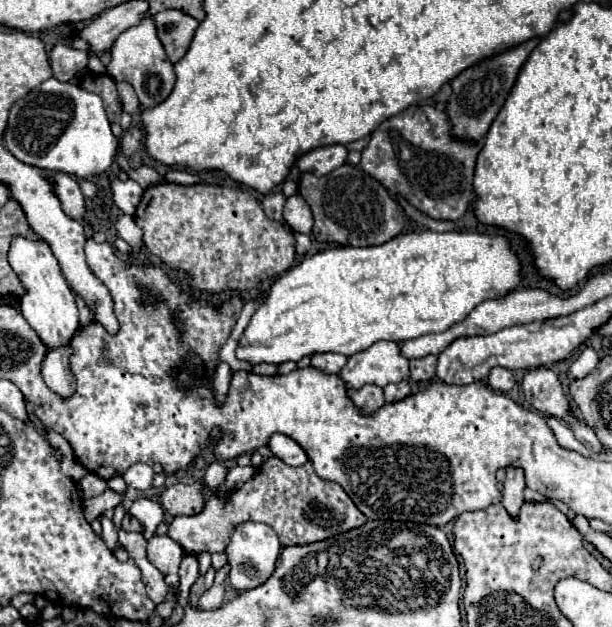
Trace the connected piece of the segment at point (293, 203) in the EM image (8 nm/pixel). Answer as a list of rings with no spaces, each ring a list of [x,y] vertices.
[[[299,194],[287,198],[285,210],[283,210],[283,220],[285,220],[285,224],[287,224],[293,232],[311,234],[311,228],[313,228],[313,214],[311,214],[307,202],[305,202]]]

